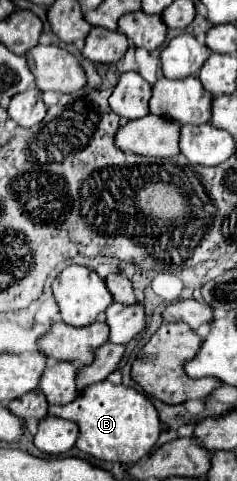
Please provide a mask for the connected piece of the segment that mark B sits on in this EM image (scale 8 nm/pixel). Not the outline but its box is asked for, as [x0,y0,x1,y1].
[49,380,159,464]

